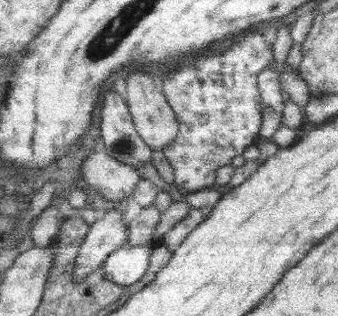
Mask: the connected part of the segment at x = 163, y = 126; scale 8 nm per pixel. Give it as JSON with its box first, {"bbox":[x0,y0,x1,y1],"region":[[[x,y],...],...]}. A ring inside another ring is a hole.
{"bbox":[126,70,178,150],"region":[[[146,70],[132,72],[126,80],[127,106],[140,138],[152,149],[167,150],[178,134],[178,120],[154,76]]]}

